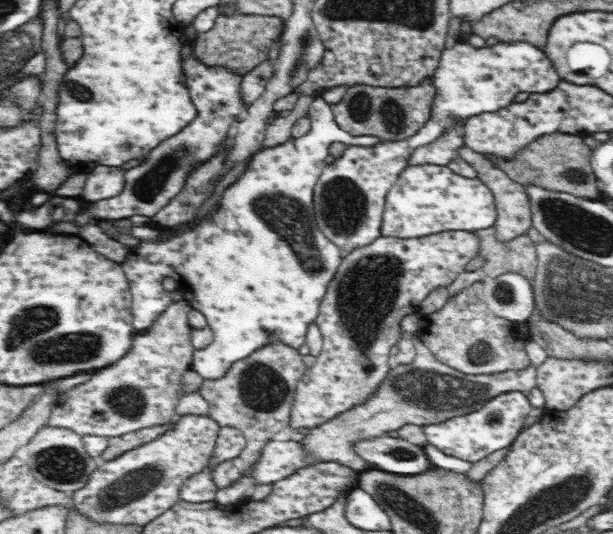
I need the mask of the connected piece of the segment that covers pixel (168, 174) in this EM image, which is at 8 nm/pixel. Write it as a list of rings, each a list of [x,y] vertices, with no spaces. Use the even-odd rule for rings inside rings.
[[[195,57],[182,63],[182,72],[196,107],[196,118],[176,133],[175,137],[166,139],[161,145],[152,149],[139,167],[126,171],[126,182],[119,195],[97,201],[85,207],[83,213],[80,211],[75,219],[77,225],[87,223],[89,217],[122,220],[132,215],[144,215],[152,218],[169,203],[171,198],[182,191],[183,185],[189,179],[189,173],[198,164],[205,163],[211,156],[217,155],[223,147],[226,147],[227,131],[244,102],[241,92],[242,75],[235,74],[224,66],[206,66]]]

